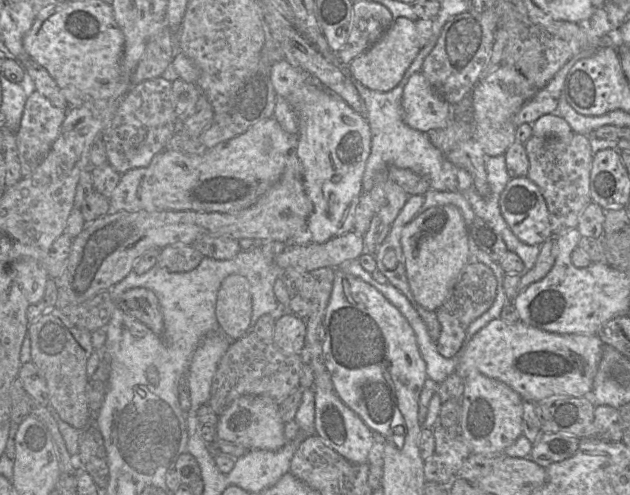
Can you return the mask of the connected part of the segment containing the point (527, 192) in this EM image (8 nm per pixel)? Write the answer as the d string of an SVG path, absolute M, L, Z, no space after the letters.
M527 176L510 178L499 198L501 214L514 235L528 245L541 245L553 236L546 201Z

